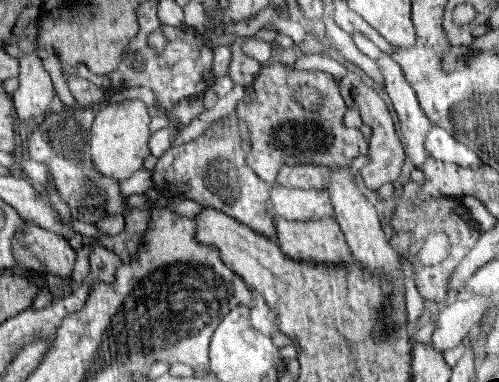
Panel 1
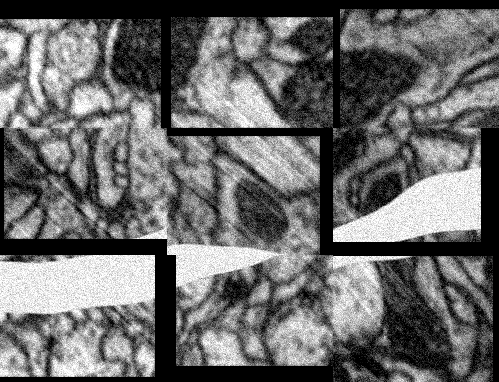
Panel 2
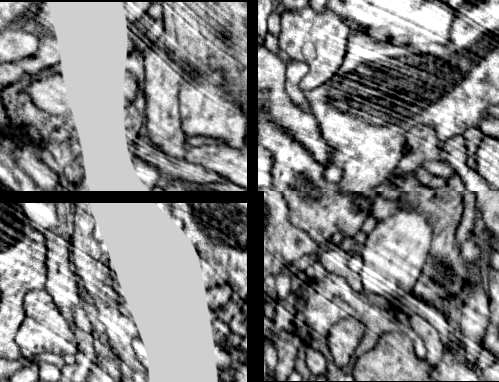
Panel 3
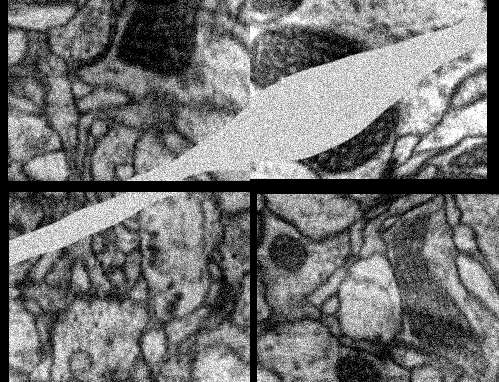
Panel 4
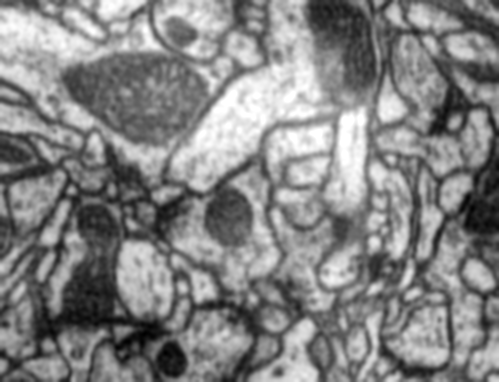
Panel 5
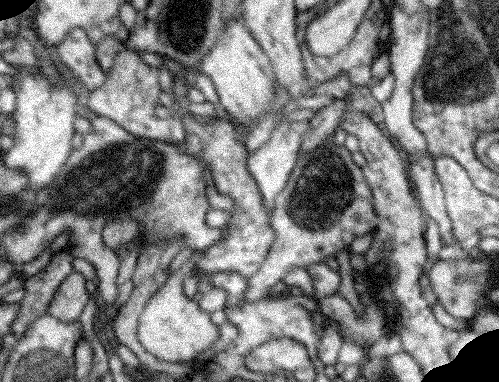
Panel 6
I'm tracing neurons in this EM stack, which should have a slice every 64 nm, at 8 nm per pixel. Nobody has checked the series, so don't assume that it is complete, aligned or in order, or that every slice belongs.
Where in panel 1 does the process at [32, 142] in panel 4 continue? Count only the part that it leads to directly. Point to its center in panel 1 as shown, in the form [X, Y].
[443, 178]

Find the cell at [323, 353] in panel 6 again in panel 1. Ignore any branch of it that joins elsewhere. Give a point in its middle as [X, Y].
[168, 12]

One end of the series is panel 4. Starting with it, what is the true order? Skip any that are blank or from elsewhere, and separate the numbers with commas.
4, 2, 5, 1, 3, 6

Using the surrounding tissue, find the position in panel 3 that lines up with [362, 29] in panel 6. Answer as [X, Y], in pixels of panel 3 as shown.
[32, 112]

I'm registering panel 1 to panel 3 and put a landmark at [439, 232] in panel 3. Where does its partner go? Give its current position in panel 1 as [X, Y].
[80, 173]

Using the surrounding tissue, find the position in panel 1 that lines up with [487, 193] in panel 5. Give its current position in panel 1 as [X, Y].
[480, 137]

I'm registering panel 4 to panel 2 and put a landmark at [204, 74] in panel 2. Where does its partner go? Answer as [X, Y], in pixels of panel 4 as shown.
[205, 43]

